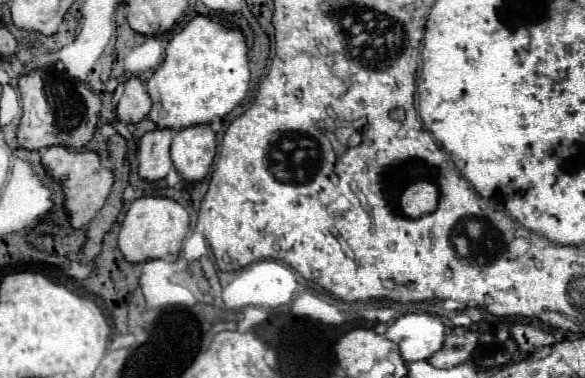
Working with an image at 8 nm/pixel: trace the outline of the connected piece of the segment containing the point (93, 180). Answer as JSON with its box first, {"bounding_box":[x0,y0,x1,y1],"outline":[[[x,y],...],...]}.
{"bounding_box":[39,145,115,229],"outline":[[[53,145],[53,147],[43,147],[39,151],[41,161],[45,165],[45,169],[63,183],[63,191],[67,197],[67,213],[71,217],[71,225],[81,229],[85,227],[97,213],[99,209],[105,205],[113,183],[115,183],[115,173],[111,167],[103,167],[101,165],[101,157],[95,151],[79,151],[73,147],[65,147],[65,145]]]}

